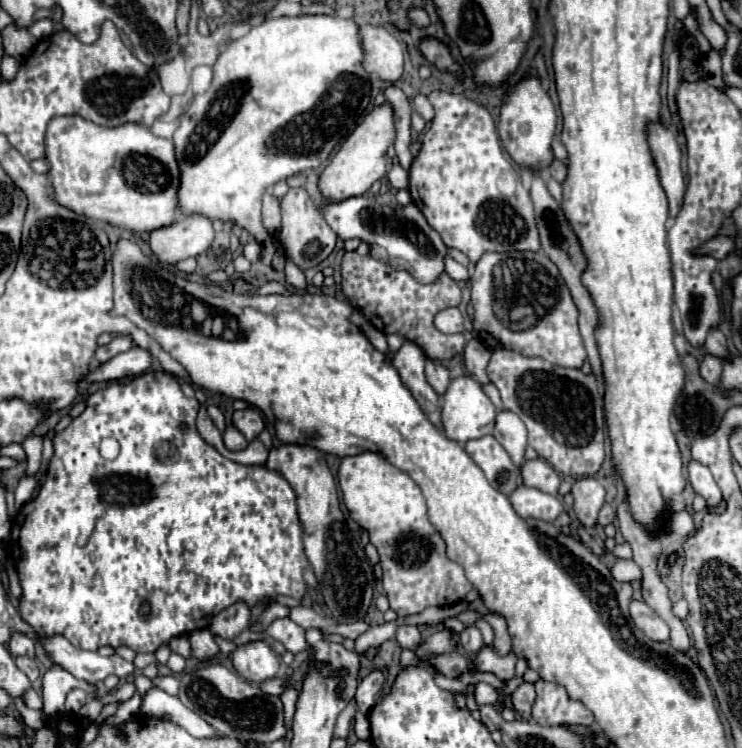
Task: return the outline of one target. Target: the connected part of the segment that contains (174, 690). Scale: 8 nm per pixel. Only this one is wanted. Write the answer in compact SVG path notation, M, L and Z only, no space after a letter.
M172 675L157 676L152 679L153 685L166 691L168 694L176 696L179 692L180 683L174 683L175 679Z

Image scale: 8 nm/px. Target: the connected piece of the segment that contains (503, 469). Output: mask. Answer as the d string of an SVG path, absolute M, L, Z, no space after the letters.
M493 436L469 440L465 452L483 470L485 478L497 492L509 496L521 484L521 470L511 462L505 448Z

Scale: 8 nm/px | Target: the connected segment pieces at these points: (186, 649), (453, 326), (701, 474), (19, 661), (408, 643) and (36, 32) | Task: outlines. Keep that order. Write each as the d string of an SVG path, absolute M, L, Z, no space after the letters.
M177 636L177 638L171 638L171 640L169 640L169 648L171 648L171 652L181 654L183 658L189 658L189 656L191 656L191 646L189 646L187 636Z
M445 308L445 310L437 312L435 328L439 332L443 332L443 334L463 332L465 330L465 318L463 318L463 314L461 314L459 308Z
M689 462L689 482L697 494L701 494L707 500L707 506L713 508L721 502L721 490L711 476L711 470L699 462Z
M19 656L19 658L15 658L15 664L17 664L17 668L19 668L21 672L27 674L27 678L29 678L31 682L35 682L35 680L39 678L39 668L37 668L37 662L35 662L35 660L31 660L31 658L27 658L27 656Z
M401 626L397 630L397 642L401 644L401 648L417 650L417 646L423 642L423 636L417 626Z
M39 20L39 22L35 22L33 26L29 26L29 32L35 36L35 38L45 38L45 36L49 36L51 32L53 32L53 24L51 24L51 20Z

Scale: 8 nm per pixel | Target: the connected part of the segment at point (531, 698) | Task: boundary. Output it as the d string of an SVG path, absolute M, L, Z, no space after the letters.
M523 682L523 684L511 694L511 700L513 700L515 712L517 712L521 718L529 720L529 718L531 718L531 706L533 706L533 702L535 702L535 688L533 688L533 684Z

